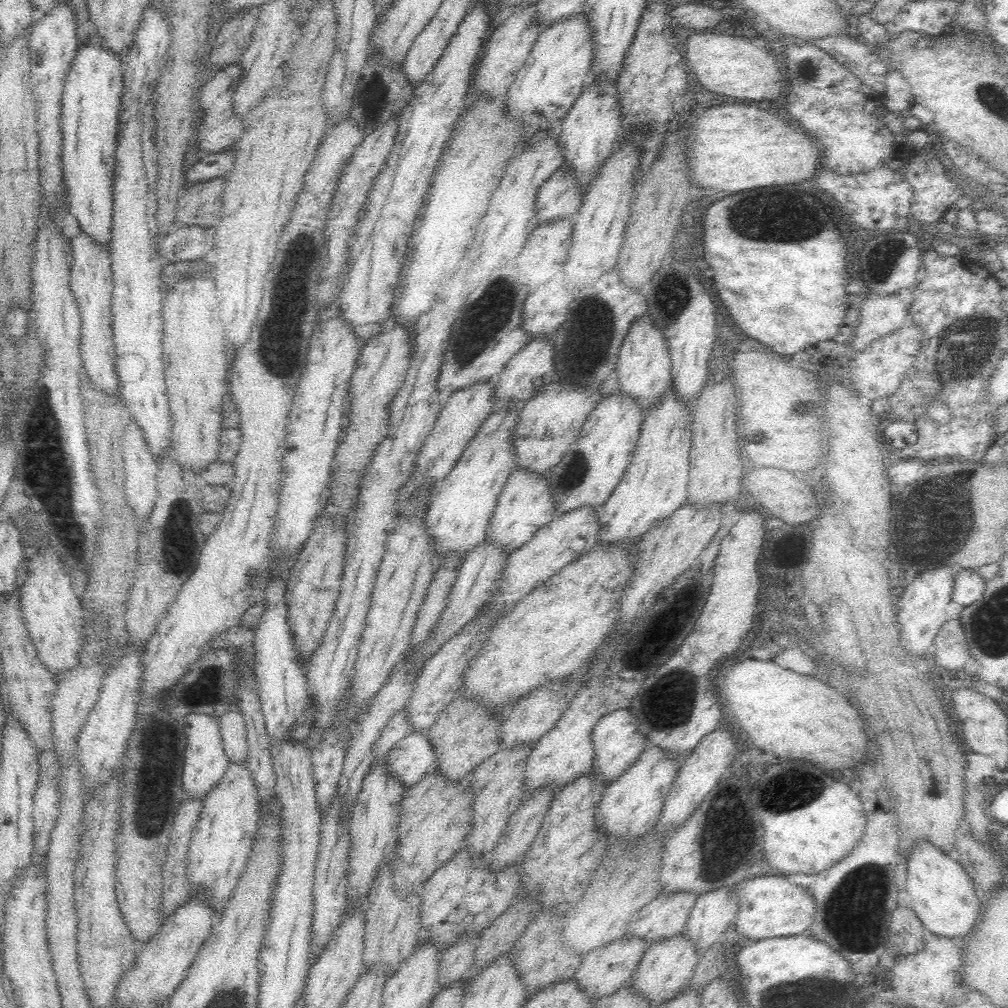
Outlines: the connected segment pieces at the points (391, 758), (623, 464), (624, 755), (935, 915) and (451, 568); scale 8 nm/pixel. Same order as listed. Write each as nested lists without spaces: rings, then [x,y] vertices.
[[[409,733],[388,753],[385,761],[384,769],[402,785],[402,792],[415,787],[432,766],[436,767],[434,749],[426,733]]]
[[[617,393],[598,402],[597,406],[589,412],[576,442],[570,445],[561,462],[547,474],[546,481],[552,491],[556,516],[582,507],[590,507],[597,514],[628,470],[640,433],[640,408],[634,400],[629,400],[626,396]]]
[[[618,709],[613,713],[604,715],[592,728],[592,747],[594,747],[594,760],[592,762],[592,777],[608,788],[615,780],[619,779],[628,768],[636,762],[640,753],[647,747],[644,735],[636,727],[636,719],[629,709]]]
[[[928,840],[916,842],[916,846],[910,848],[906,862],[906,892],[925,930],[948,938],[966,936],[978,918],[980,906],[984,906],[980,904],[984,896],[976,896],[980,893],[960,862],[952,860],[949,853],[944,854]]]
[[[446,557],[439,569],[433,574],[433,579],[412,629],[411,648],[418,646],[420,642],[424,642],[428,638],[430,628],[438,622],[438,616],[442,610],[445,610],[450,588],[452,588],[459,572],[456,566],[458,566],[456,557]]]

